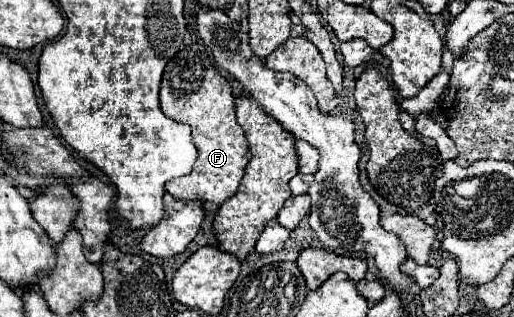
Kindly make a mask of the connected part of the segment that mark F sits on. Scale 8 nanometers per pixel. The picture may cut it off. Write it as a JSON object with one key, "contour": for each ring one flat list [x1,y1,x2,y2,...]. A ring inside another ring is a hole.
{"contour":[[197,43,185,45,167,63,161,81,159,99,161,99,161,109,167,117,191,125,193,143,197,147,197,161,193,165,193,171,185,177,171,179,167,183,167,191,173,197,185,201,203,199,221,205,237,191,245,165,249,161,247,159,249,151,247,151,247,141,243,137,243,129,239,129,239,123,235,119,235,101,231,85,223,75,217,73,203,45]]}

